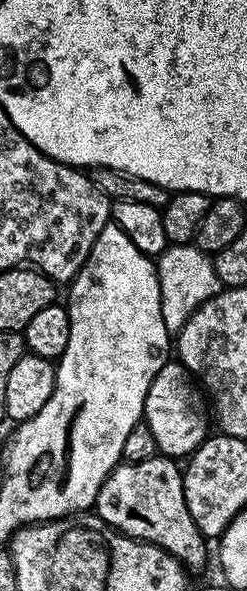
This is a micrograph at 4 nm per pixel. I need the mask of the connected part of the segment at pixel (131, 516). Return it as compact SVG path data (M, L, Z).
M158 455L143 463L125 461L118 464L101 485L95 512L112 529L118 529L138 541L158 545L181 562L186 570L194 571L205 561L207 541L201 536L199 527L195 527L191 511L187 511L187 499L183 495L183 469L176 460Z

